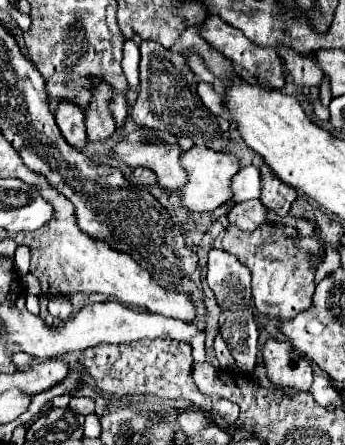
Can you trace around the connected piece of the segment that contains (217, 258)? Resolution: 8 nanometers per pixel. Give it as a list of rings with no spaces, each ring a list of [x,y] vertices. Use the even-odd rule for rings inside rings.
[[[212,249],[208,253],[208,271],[206,271],[206,281],[210,289],[214,291],[214,297],[220,305],[220,335],[224,337],[230,353],[236,359],[236,371],[240,373],[252,373],[256,365],[256,321],[254,321],[254,303],[252,303],[252,287],[250,287],[250,271],[244,267],[234,255],[222,251],[222,249]]]

